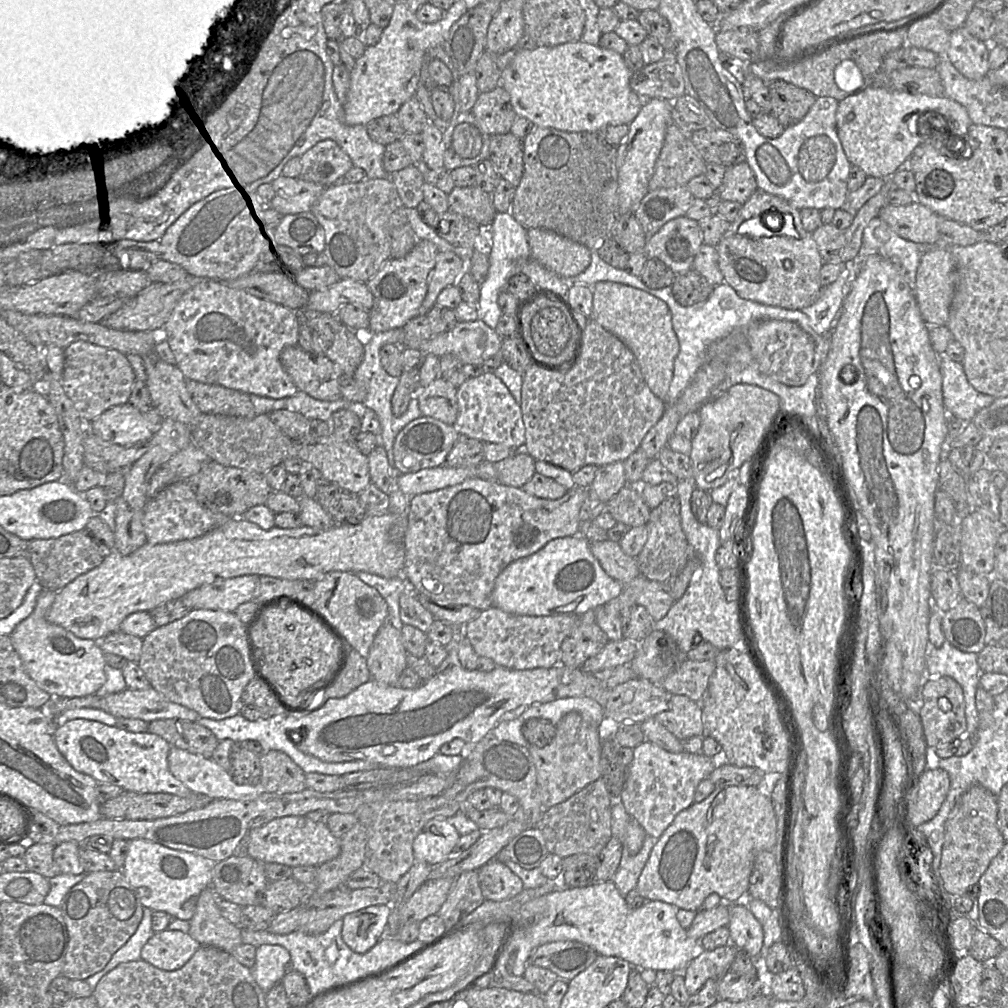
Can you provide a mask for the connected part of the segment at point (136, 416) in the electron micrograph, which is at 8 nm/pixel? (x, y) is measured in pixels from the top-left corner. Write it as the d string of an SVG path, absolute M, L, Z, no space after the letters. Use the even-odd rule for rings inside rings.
M127 402L106 410L86 424L90 431L103 441L126 446L149 441L161 421L161 416L153 407L140 411Z

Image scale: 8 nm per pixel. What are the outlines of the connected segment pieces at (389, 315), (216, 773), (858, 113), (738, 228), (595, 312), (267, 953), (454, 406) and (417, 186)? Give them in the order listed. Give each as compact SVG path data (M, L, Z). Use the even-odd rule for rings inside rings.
M418 240L413 249L402 258L389 258L378 272L366 284L373 295L373 306L369 311L369 332L378 333L403 326L420 313L420 307L425 298L428 285L428 275L435 266L439 253L436 246L428 240Z
M171 746L168 754L170 772L193 793L207 795L211 799L233 799L251 801L265 792L261 784L241 785L233 781L227 770L218 765L212 758L205 758L186 750Z
M867 87L846 97L836 110L836 130L847 159L867 177L880 179L890 179L898 170L907 167L909 157L926 140L926 129L933 123L941 126L937 131L948 133L945 137L954 138L950 141L950 150L955 147L954 140L965 137L972 125L967 110L946 96L909 94L881 87Z
M757 189L741 206L736 219L716 246L718 266L724 282L744 299L790 310L802 310L813 304L821 295L820 270L824 261L812 233L806 231L801 221L801 211L783 198Z
M600 281L592 287L591 319L621 339L633 352L650 390L664 402L673 378L680 345L666 302L640 289L617 282Z
M265 944L256 948L255 964L249 969L259 987L267 993L275 984L282 981L290 961L290 952L286 948Z
M435 378L417 392L419 408L423 416L453 425L458 417L457 388L446 379Z
M416 164L390 174L405 208L416 208L423 201L424 176Z

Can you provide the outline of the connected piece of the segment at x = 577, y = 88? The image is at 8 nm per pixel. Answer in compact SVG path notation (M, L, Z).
M579 40L554 47L517 50L510 64L500 72L500 85L509 93L516 115L530 120L536 127L598 132L608 125L629 125L639 113L644 99L630 87L632 73L619 53Z

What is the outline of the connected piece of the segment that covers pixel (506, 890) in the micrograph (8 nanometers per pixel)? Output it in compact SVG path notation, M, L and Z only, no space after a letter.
M497 858L490 860L478 870L479 884L484 899L502 901L524 890L519 876Z

